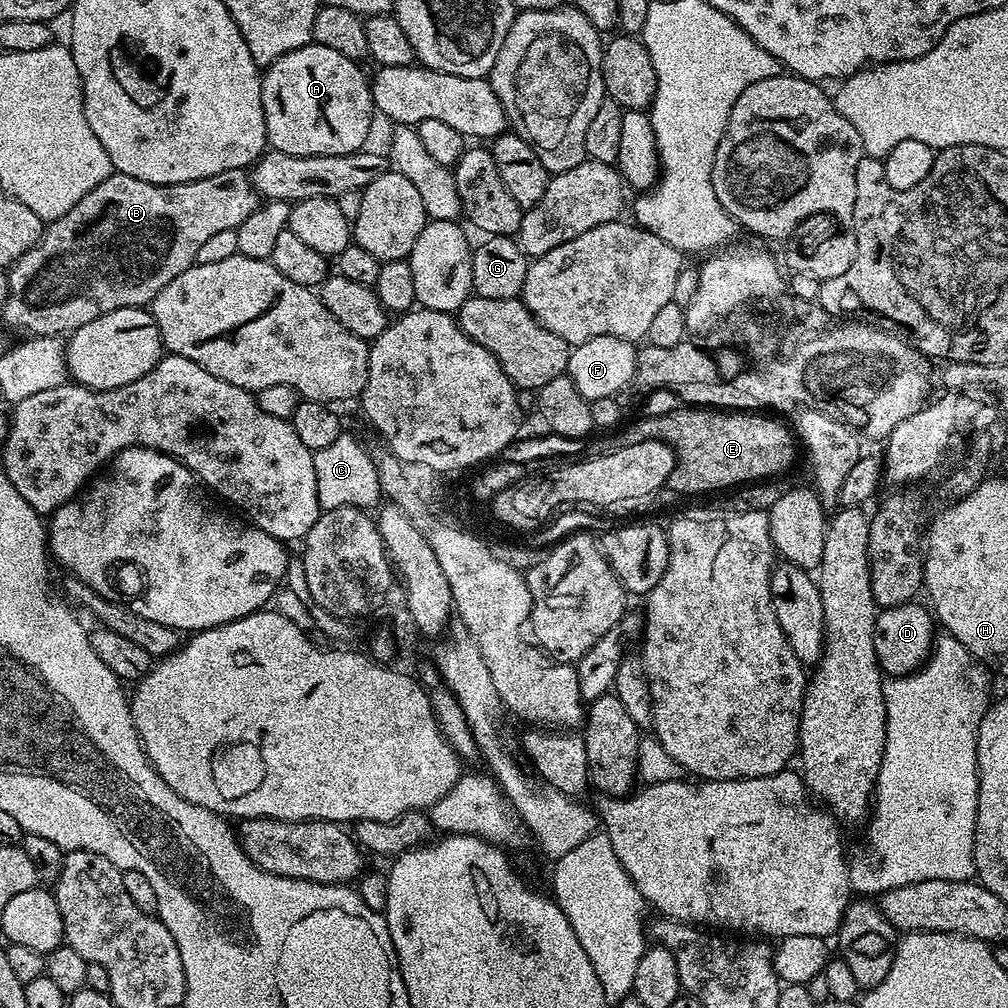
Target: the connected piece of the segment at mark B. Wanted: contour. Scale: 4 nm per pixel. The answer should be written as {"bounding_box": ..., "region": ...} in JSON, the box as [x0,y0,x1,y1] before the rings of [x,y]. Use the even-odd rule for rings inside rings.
{"bounding_box":[2,168,258,338],"region":[[[242,168],[226,170],[222,174],[214,174],[210,178],[202,178],[185,184],[151,184],[121,172],[107,176],[105,180],[98,182],[98,186],[94,186],[94,190],[90,190],[90,194],[86,194],[86,198],[82,198],[69,212],[62,214],[62,218],[51,221],[45,227],[39,242],[30,250],[26,250],[26,254],[22,254],[22,258],[18,258],[7,269],[8,297],[2,305],[4,320],[14,331],[26,332],[22,334],[27,334],[29,337],[52,336],[60,338],[65,334],[77,332],[82,326],[86,326],[86,322],[94,322],[94,318],[102,318],[102,314],[110,314],[119,308],[138,308],[151,305],[152,299],[165,286],[174,282],[174,278],[178,278],[178,274],[182,274],[196,263],[198,246],[202,246],[213,234],[219,234],[222,230],[236,230],[238,226],[242,226],[242,222],[246,222],[246,218],[250,218],[250,214],[254,214],[257,207],[258,193],[252,186],[249,173]]]}

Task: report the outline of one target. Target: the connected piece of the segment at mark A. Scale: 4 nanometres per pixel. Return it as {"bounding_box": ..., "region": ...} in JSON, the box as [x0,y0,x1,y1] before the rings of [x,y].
{"bounding_box":[260,42,374,156],"region":[[[315,42],[290,50],[290,54],[282,54],[282,58],[267,65],[260,85],[268,144],[277,152],[295,156],[341,156],[361,151],[372,132],[374,105],[369,77],[364,77],[360,67],[357,61],[346,58],[346,54],[338,54],[338,50]]]}

